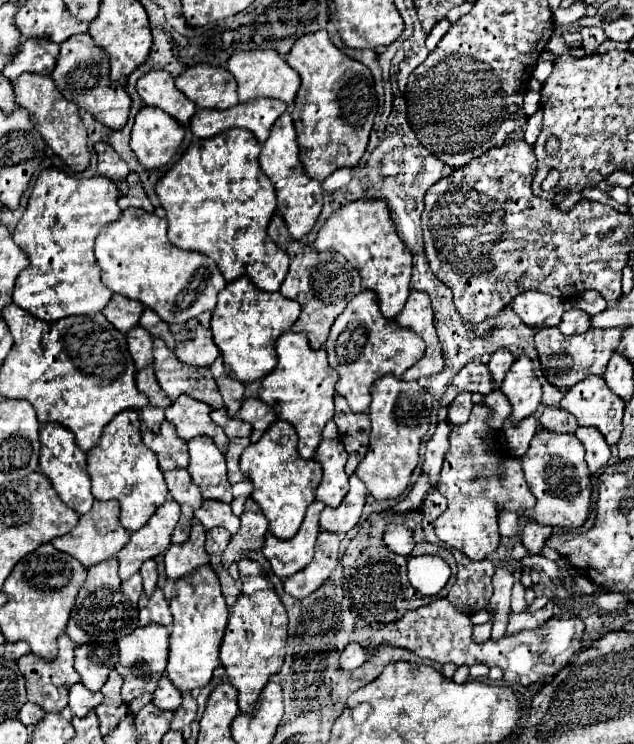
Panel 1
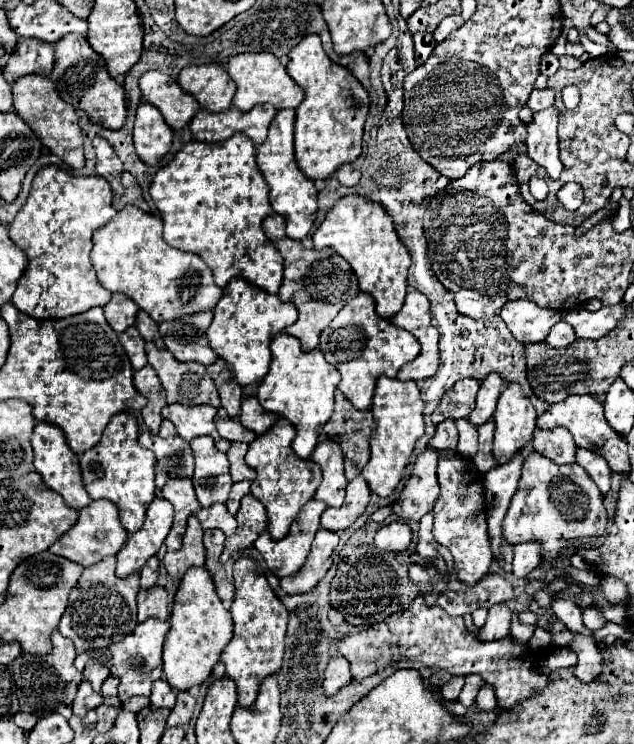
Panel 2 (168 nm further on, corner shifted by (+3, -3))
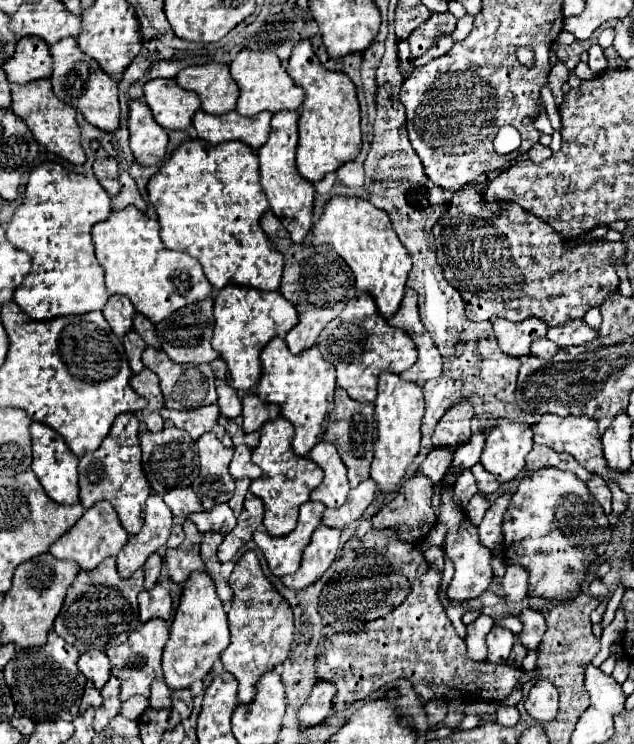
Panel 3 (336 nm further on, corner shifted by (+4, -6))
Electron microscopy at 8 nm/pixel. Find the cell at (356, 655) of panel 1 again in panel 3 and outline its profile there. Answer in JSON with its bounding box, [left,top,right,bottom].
[300,680,336,726]

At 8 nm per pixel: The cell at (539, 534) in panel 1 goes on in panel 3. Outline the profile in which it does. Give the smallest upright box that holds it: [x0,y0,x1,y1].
[502,564,528,602]

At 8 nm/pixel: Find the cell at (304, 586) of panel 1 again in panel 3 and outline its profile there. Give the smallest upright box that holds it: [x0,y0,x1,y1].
[282,526,340,590]

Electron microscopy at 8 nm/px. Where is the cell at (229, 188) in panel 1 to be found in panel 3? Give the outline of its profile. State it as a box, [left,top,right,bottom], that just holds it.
[148,140,284,290]

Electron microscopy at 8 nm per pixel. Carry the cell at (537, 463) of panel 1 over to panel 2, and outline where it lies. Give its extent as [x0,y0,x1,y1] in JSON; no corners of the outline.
[503,453,607,563]

